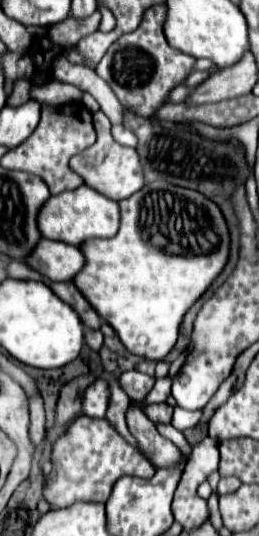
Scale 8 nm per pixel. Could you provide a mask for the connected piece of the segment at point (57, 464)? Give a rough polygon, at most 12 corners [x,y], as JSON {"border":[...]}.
{"border":[[79,415],[55,441],[43,497],[105,503],[155,467],[107,419]]}

